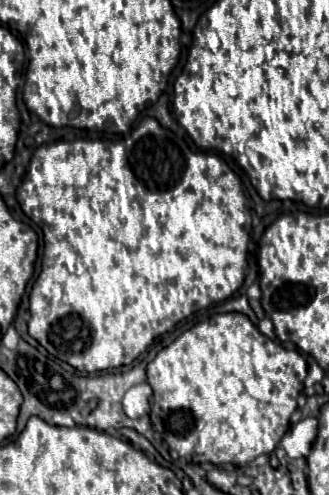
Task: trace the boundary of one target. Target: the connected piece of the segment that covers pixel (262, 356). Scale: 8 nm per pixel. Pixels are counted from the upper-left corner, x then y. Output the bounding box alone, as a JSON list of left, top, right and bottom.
[148,312,306,466]

